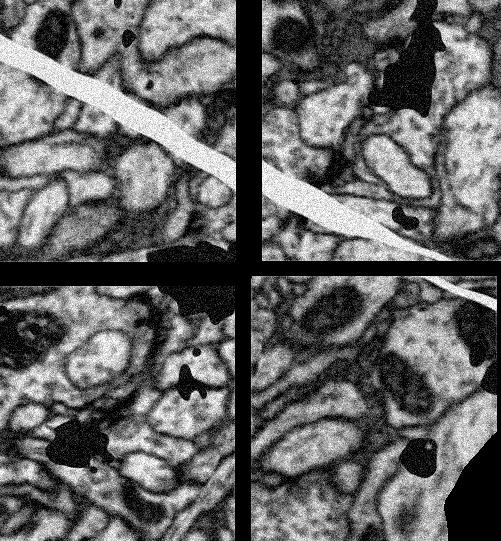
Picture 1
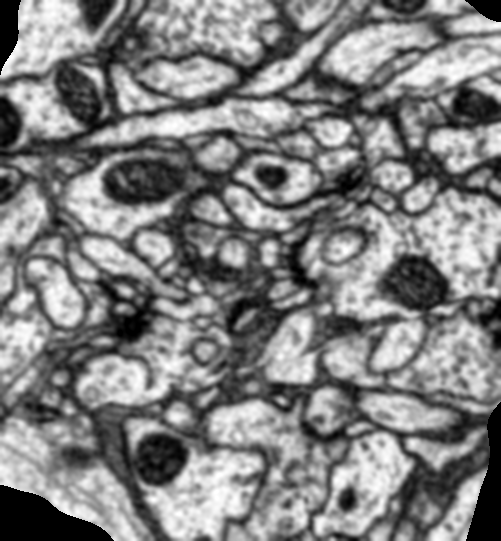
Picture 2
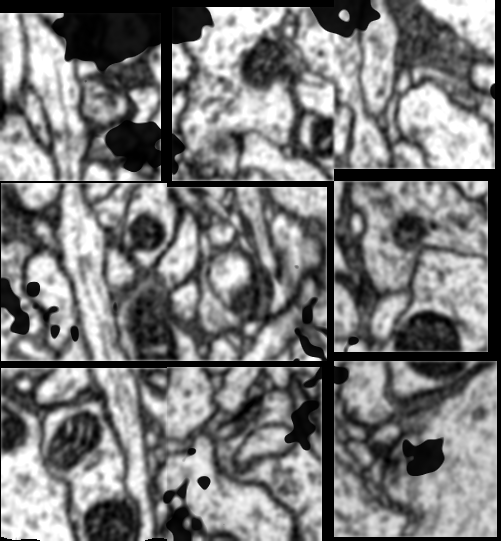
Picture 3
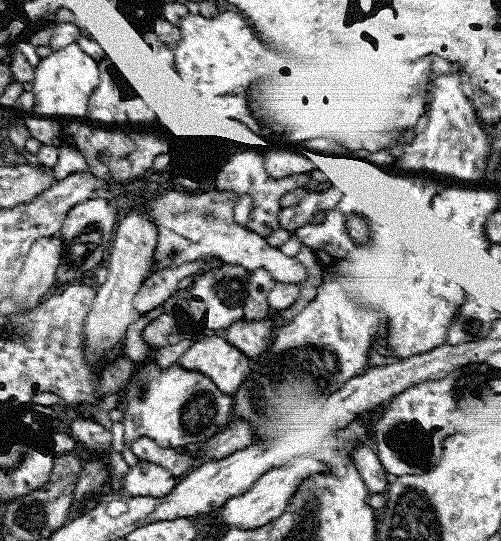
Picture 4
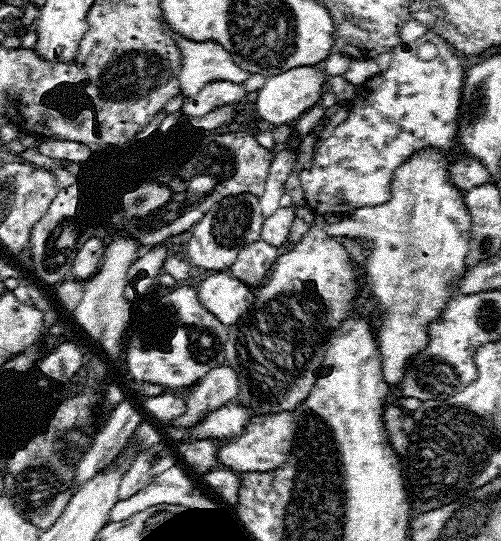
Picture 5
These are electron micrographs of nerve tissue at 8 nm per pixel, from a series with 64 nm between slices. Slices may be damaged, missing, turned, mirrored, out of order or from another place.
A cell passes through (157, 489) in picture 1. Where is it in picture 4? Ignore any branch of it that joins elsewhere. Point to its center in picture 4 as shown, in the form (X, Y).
(145, 481)

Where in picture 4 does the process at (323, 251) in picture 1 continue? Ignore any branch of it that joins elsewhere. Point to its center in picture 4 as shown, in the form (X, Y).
(285, 295)

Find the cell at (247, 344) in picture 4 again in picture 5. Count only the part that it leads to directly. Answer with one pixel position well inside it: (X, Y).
(253, 265)

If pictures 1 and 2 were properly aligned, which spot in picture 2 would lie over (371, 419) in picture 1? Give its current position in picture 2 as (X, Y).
(114, 81)

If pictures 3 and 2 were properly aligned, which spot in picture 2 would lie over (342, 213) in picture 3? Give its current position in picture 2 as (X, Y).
(281, 380)

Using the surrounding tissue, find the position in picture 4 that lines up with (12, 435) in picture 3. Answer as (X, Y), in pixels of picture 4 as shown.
(413, 506)

